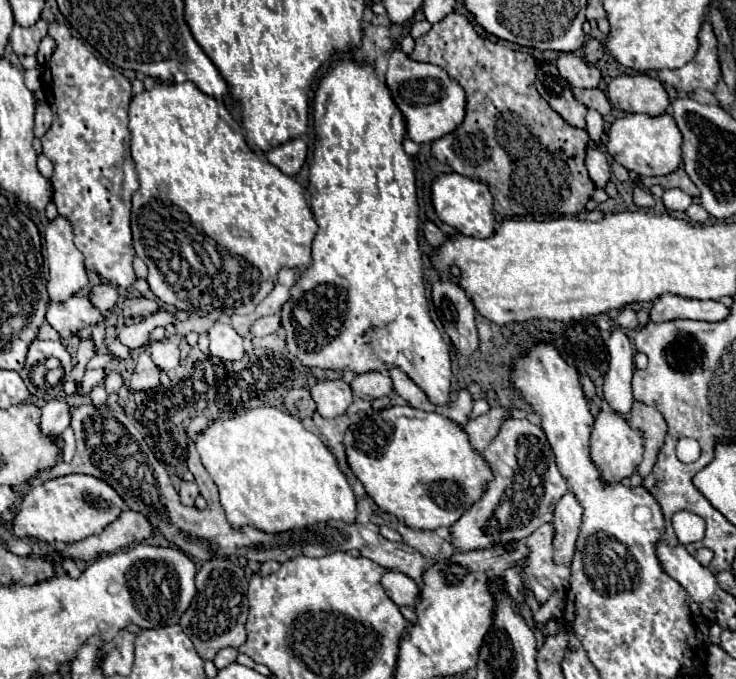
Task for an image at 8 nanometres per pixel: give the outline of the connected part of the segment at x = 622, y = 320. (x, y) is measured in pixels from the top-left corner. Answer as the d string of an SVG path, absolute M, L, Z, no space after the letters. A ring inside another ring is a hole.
M624 308L624 310L620 310L620 314L618 314L618 318L616 318L616 324L618 324L618 326L622 326L624 330L636 328L636 326L638 326L636 310L632 310L632 308Z

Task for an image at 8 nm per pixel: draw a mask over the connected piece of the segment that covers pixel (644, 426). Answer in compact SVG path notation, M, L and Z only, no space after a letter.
M634 400L632 404L632 412L628 416L630 424L634 428L640 428L644 432L644 458L638 466L638 474L642 478L646 478L656 462L656 456L664 444L664 436L666 436L666 420L664 416L654 408L654 406L648 406L644 402L638 402Z

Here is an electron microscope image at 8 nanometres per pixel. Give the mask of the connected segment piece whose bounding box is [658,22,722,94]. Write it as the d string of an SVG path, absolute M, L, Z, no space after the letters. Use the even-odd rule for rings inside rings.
M704 22L700 30L700 48L694 60L678 70L660 70L658 76L664 84L676 88L682 94L692 94L696 88L704 88L708 92L716 92L716 84L720 78L718 64L718 48L712 26Z

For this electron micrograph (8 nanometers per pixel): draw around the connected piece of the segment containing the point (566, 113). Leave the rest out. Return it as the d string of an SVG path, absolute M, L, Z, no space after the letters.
M542 62L536 74L536 88L540 96L570 124L576 128L584 128L584 116L586 106L578 104L578 100L572 96L570 84L560 76L554 62Z

